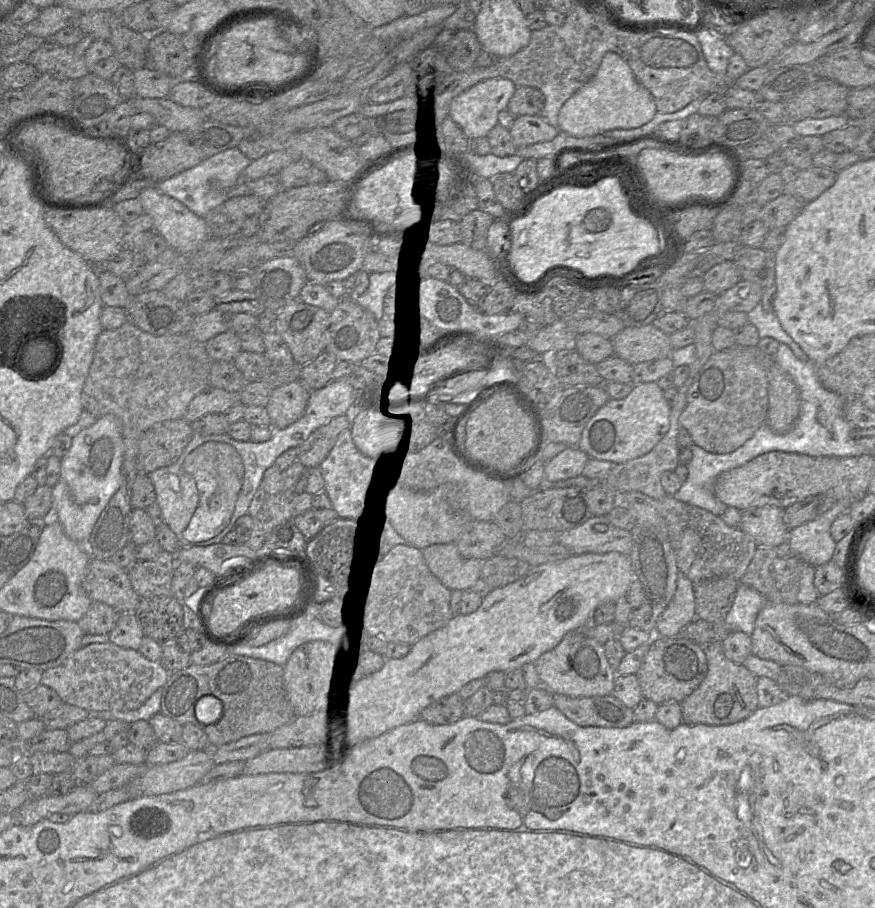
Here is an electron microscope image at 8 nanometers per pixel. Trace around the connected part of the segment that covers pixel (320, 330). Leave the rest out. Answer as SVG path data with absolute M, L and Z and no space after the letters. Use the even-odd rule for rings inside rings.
M293 300L275 312L275 332L288 346L294 362L304 366L327 350L330 312Z

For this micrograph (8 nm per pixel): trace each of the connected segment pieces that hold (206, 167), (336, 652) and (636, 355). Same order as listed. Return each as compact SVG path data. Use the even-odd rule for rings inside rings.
M233 147L207 156L197 165L153 184L164 194L182 202L196 215L205 217L230 197L230 188L251 161L238 147Z
M313 640L298 646L283 665L284 689L295 715L306 715L335 703L348 690L350 663L337 642Z
M653 324L625 327L611 341L614 355L631 365L669 357L674 350L669 335Z

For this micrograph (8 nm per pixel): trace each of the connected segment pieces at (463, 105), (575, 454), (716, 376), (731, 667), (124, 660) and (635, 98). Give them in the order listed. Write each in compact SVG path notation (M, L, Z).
M509 79L482 80L452 100L449 106L449 120L456 123L470 140L487 137L490 130L498 124L499 113L507 109L515 90L516 85Z
M567 447L549 461L545 461L545 483L554 483L582 474L586 462L589 460L578 447Z
M735 345L713 352L701 367L687 391L687 403L680 415L679 423L690 433L695 445L711 453L726 454L740 448L766 423L767 410L767 371L755 360L747 347Z
M721 642L702 646L707 659L707 674L701 684L682 702L682 723L689 725L728 725L749 717L758 706L757 679L742 664L729 660Z
M112 642L92 643L80 647L60 665L42 672L41 684L53 689L62 703L88 711L131 711L141 707L151 695L166 684L170 672L159 662L144 657L139 650L119 647Z
M607 52L593 78L577 90L561 107L558 129L573 137L605 134L614 129L643 126L657 113L654 99L635 78L627 62L615 52Z

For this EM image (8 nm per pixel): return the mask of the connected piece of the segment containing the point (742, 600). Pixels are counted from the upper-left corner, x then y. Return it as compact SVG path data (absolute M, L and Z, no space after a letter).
M739 583L733 604L726 615L725 625L732 631L751 635L759 611L768 603L757 590Z

